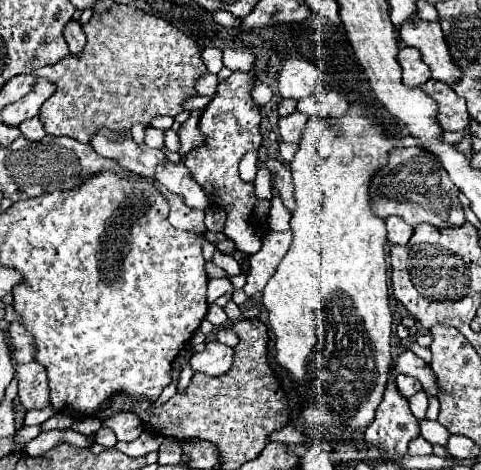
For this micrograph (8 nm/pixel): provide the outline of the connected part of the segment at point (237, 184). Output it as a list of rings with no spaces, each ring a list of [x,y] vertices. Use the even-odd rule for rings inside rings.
[[[252,72],[248,74],[232,74],[218,86],[214,100],[204,108],[200,118],[200,130],[206,134],[206,146],[192,150],[184,164],[192,172],[192,178],[202,186],[204,182],[212,182],[214,192],[212,198],[218,206],[228,212],[228,220],[224,226],[226,238],[236,244],[236,250],[244,254],[256,254],[262,246],[262,240],[256,236],[254,228],[250,226],[250,216],[256,206],[254,184],[246,184],[238,176],[238,162],[248,150],[260,148],[260,108],[254,104],[250,90],[254,86]]]

